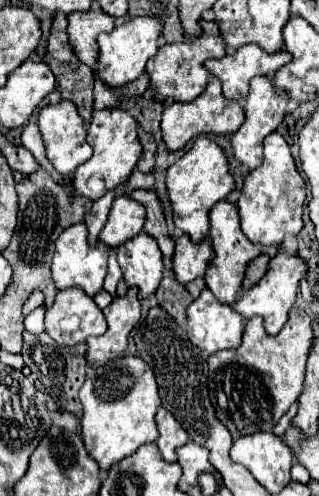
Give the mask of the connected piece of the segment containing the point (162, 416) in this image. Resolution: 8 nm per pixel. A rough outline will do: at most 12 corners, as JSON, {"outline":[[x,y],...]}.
{"outline":[[164,407],[156,413],[160,447],[166,461],[188,441],[186,429]]}

